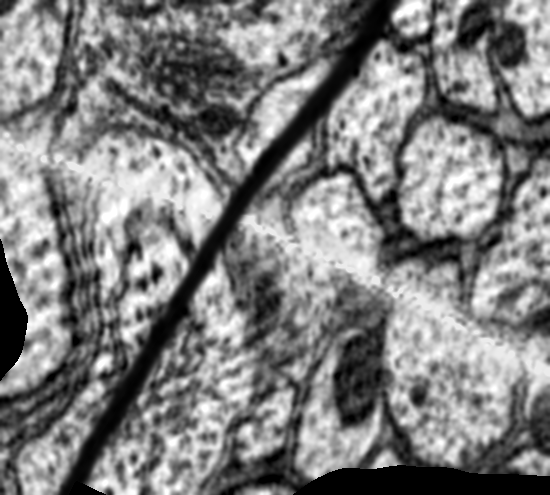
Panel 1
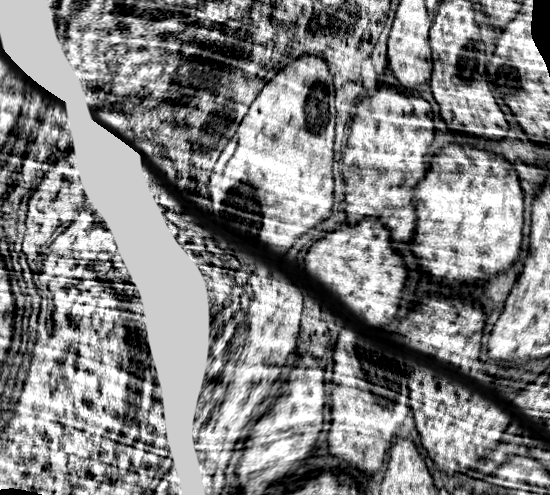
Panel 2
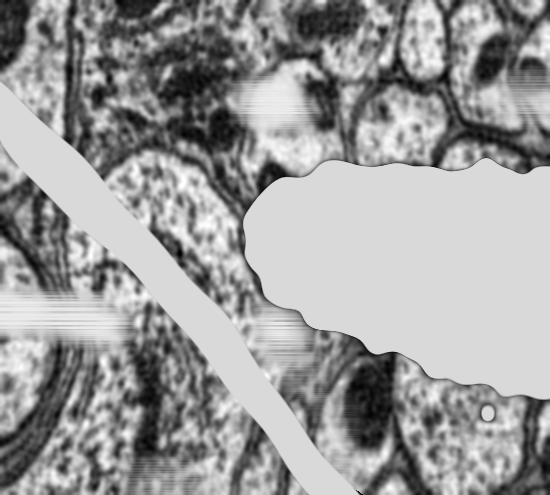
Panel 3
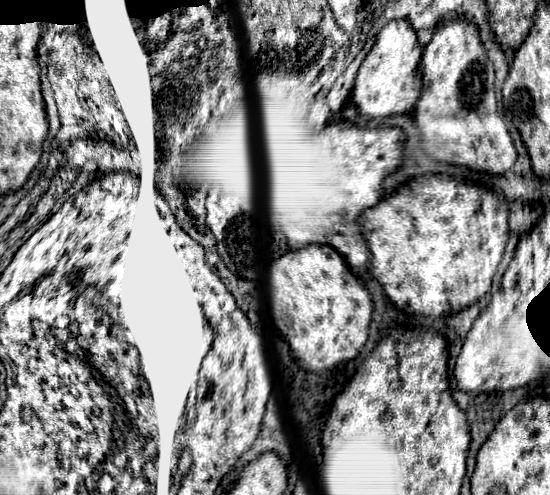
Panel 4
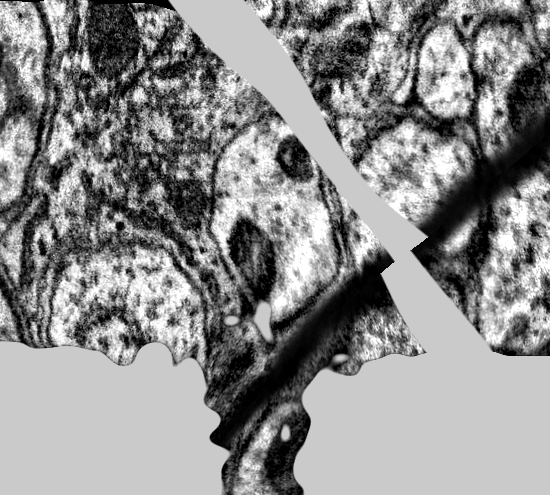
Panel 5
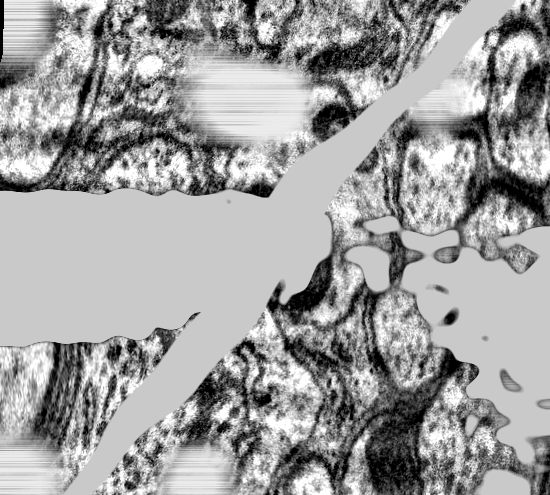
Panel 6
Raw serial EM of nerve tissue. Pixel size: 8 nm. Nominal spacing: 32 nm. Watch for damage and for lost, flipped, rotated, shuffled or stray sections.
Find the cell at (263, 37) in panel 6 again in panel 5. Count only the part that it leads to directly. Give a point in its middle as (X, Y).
(257, 0)

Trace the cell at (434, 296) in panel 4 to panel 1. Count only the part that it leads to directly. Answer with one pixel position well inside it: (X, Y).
(453, 171)

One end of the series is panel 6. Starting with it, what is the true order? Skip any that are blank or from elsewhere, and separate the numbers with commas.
6, 4, 2, 3, 1, 5

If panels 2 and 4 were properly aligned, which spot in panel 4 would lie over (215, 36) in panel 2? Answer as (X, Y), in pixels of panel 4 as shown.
(181, 71)

